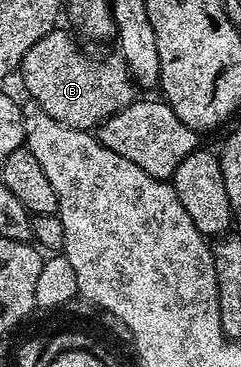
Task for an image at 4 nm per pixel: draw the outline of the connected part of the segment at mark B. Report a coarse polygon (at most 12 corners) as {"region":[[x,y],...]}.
{"region":[[69,29],[28,48],[22,82],[41,113],[93,131],[135,101],[121,54]]}

